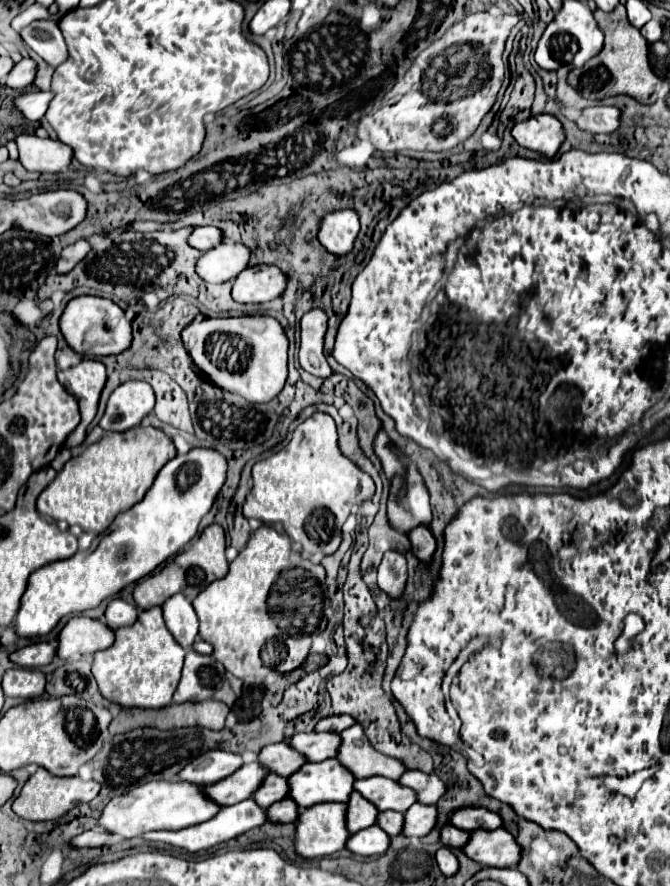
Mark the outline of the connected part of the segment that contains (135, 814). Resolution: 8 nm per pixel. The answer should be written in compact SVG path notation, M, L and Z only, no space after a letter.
M150 781L106 803L98 825L108 833L120 833L122 839L140 837L146 831L174 831L204 823L218 813L218 805L202 795L202 787L186 781Z

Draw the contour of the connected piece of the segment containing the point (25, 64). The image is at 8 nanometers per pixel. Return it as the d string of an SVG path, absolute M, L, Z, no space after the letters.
M22 59L22 61L16 63L14 69L8 73L6 85L12 87L12 89L24 89L24 87L28 87L28 85L34 83L36 71L38 71L38 65L36 65L32 59Z

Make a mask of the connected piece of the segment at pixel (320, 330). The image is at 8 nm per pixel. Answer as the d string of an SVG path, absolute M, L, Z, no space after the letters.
M320 309L308 311L300 321L300 367L316 377L328 379L332 369L324 357L324 335L328 317Z

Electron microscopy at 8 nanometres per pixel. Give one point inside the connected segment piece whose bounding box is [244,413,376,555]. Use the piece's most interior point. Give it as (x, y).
(310, 487)

